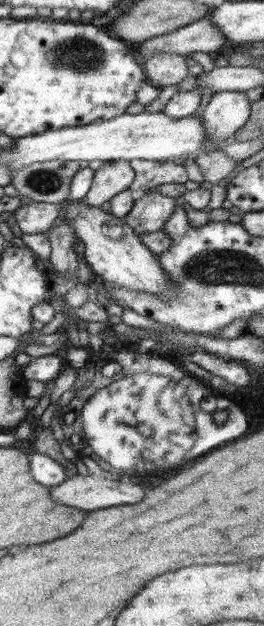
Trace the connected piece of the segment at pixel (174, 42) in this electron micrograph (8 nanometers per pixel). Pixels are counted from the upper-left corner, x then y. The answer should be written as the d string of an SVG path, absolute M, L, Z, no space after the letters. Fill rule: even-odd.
M209 16L191 24L182 26L169 34L159 35L147 39L141 46L135 45L136 56L140 62L147 60L156 52L169 50L181 56L188 56L192 52L205 52L213 56L226 42L225 35Z

